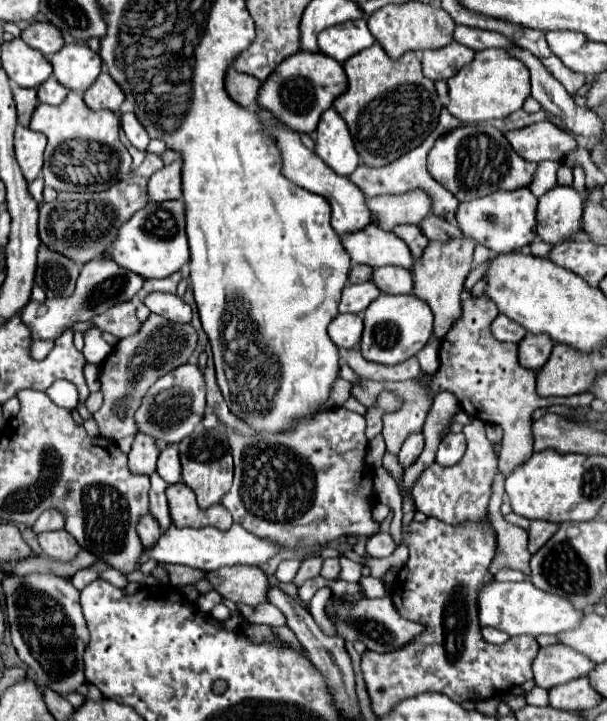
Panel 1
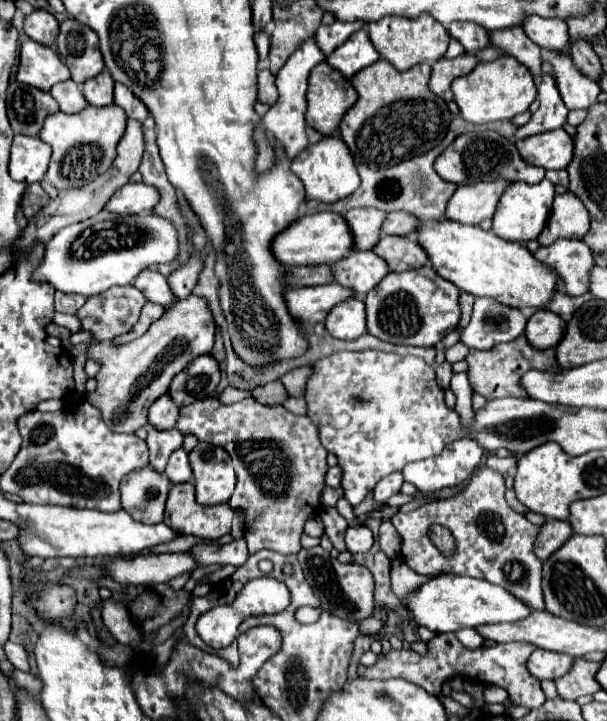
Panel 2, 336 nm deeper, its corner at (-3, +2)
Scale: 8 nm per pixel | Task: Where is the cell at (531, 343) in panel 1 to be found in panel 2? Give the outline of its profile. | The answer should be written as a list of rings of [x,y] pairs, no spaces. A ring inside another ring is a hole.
[[[539,309],[527,321],[525,337],[537,349],[557,347],[563,335],[565,335],[565,321],[553,311]]]

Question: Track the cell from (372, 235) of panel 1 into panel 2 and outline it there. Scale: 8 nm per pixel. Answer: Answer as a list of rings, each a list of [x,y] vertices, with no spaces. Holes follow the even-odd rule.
[[[323,211],[307,217],[295,219],[289,227],[279,231],[271,241],[271,253],[283,267],[297,267],[297,265],[321,265],[321,263],[335,263],[353,251],[353,235],[341,215]]]

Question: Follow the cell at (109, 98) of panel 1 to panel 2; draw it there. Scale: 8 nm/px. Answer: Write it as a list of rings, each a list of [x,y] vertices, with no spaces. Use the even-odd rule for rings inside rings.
[[[103,69],[103,73],[99,73],[97,77],[83,83],[83,95],[89,105],[105,107],[105,105],[113,103],[113,85],[115,85],[115,81],[111,79],[111,73],[107,69]]]

